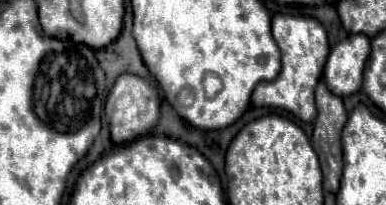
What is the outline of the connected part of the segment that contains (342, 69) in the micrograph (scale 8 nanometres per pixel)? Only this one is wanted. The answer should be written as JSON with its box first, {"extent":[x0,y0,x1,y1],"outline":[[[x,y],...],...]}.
{"extent":[324,35,370,97],"outline":[[[350,35],[332,47],[324,67],[324,81],[334,95],[344,97],[360,89],[368,55],[370,39],[366,35]]]}

